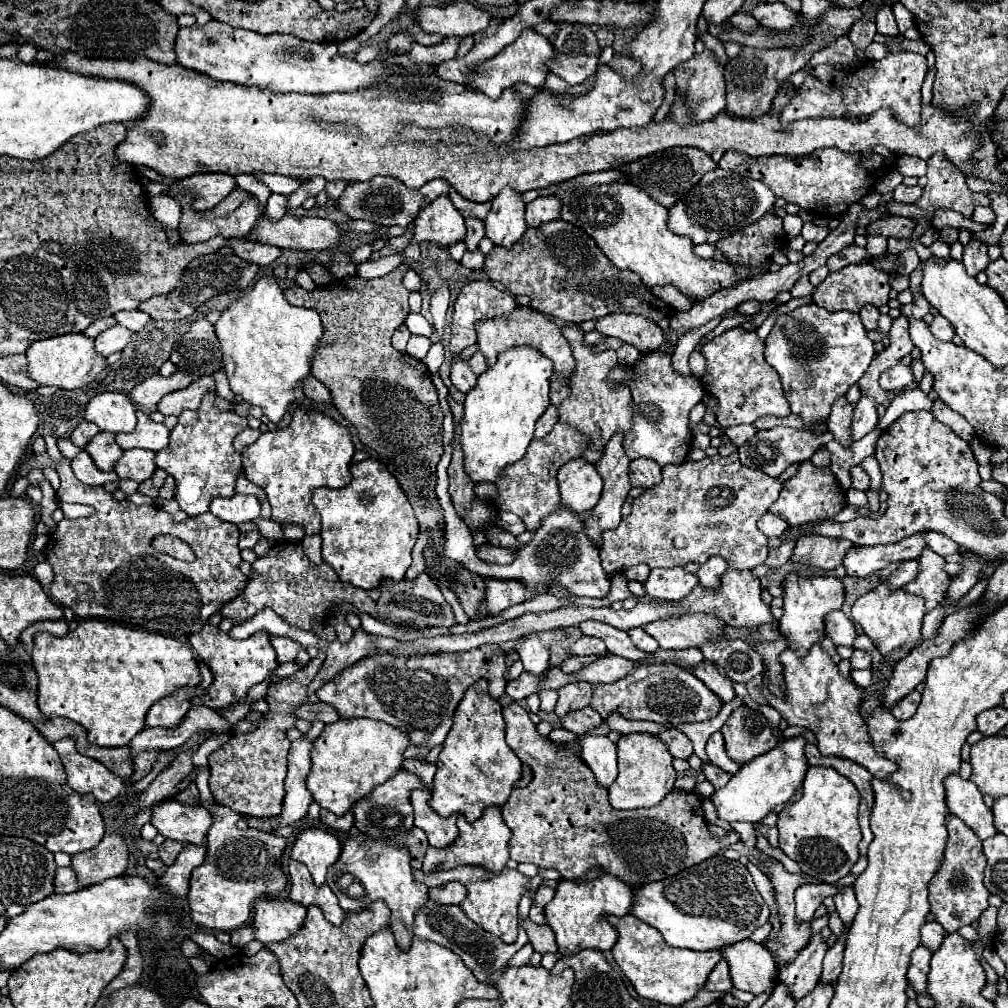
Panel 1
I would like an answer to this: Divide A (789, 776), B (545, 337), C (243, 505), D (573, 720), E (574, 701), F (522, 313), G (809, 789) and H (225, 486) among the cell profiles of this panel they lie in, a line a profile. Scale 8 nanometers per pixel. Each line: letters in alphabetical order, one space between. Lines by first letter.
A
B F
C
D
E
G
H

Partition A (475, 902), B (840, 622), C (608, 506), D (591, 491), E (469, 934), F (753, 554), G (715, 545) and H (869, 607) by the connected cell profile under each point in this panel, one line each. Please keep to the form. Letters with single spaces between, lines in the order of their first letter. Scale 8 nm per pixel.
A
B
C
D
E
F G
H

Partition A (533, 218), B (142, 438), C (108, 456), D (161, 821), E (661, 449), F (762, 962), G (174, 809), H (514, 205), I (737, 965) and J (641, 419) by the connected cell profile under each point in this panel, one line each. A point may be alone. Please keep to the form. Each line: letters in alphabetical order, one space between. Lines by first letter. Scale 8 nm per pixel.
A
B
C
D G
E J
F I
H

